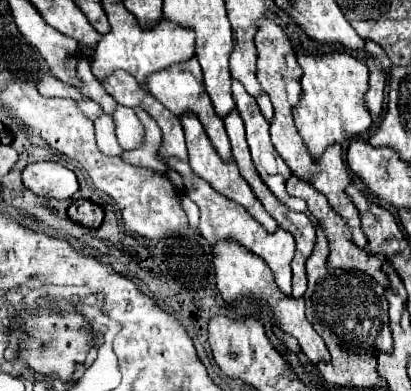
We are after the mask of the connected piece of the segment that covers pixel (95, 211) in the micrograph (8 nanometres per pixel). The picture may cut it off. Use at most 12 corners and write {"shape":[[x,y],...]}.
{"shape":[[73,200],[67,214],[73,222],[99,228],[105,212],[99,204]]}

